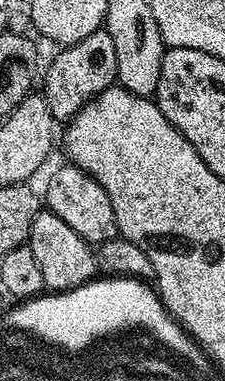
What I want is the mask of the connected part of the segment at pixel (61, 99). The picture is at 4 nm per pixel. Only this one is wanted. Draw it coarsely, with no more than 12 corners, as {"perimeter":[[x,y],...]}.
{"perimeter":[[106,29],[63,47],[41,75],[57,121],[116,86]]}

